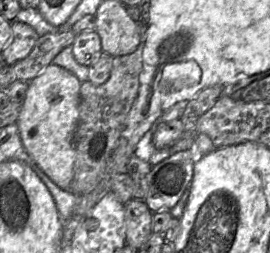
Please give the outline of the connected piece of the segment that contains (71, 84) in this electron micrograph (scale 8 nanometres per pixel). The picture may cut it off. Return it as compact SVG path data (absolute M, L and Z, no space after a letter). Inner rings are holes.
M48 65L29 82L17 120L20 138L27 153L61 189L70 191L74 177L75 131L79 119L81 82L70 71Z

